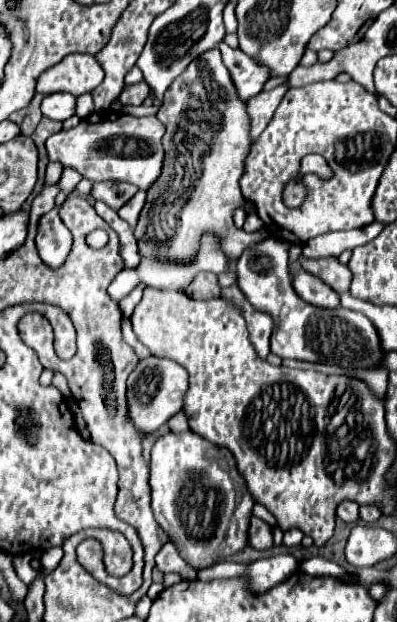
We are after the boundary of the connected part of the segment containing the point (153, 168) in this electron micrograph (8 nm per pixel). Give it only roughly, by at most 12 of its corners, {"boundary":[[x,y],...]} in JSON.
{"boundary":[[91,115],[45,141],[91,183],[161,173],[157,117]]}

